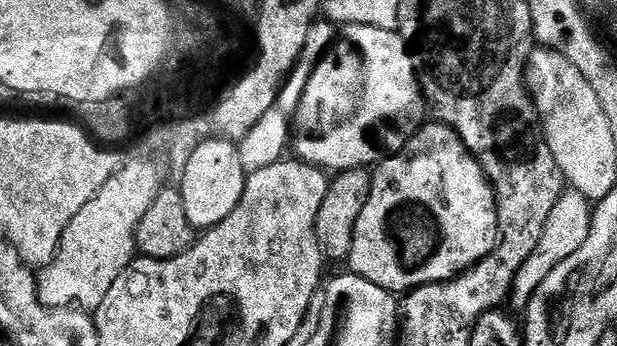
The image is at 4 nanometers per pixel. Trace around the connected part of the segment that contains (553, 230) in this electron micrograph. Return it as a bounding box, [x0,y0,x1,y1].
[508,191,591,310]

